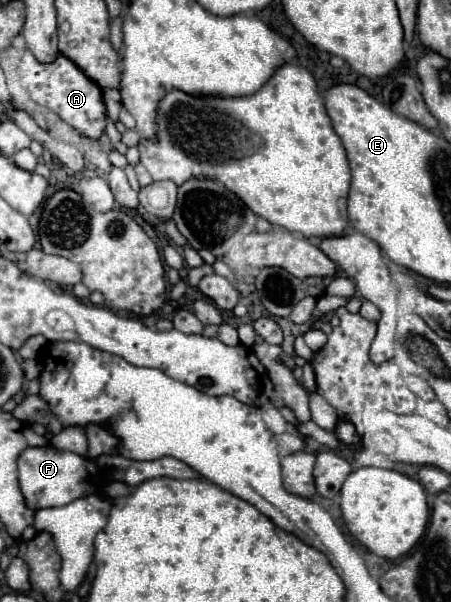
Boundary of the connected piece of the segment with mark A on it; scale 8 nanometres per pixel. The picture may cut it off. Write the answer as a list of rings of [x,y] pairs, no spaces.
[[[24,51],[18,63],[18,75],[22,87],[32,95],[38,105],[54,111],[62,121],[72,125],[80,135],[88,139],[100,139],[106,129],[106,105],[102,101],[102,89],[96,81],[84,75],[84,71],[62,53],[50,63],[40,63],[30,51]]]

